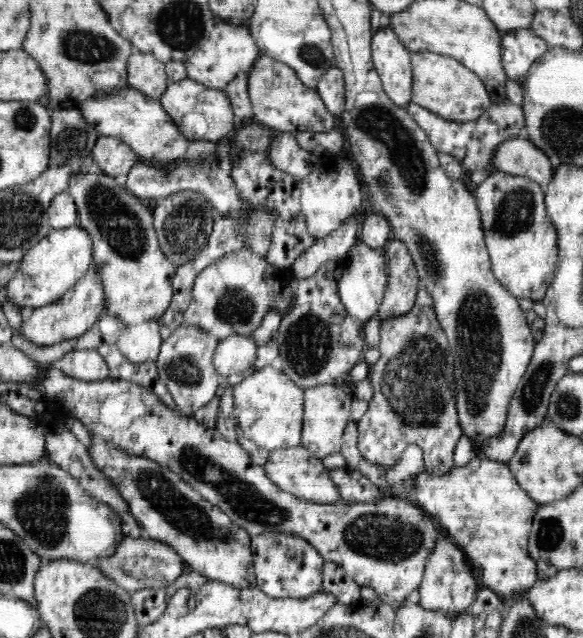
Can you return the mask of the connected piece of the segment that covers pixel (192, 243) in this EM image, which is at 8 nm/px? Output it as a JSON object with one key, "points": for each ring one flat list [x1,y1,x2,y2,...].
{"points":[[184,190,178,194,170,194,168,198,162,198,150,205,153,227,157,232,160,248,170,263,180,267,200,256,210,238,216,216,211,202,204,198,203,194]]}

